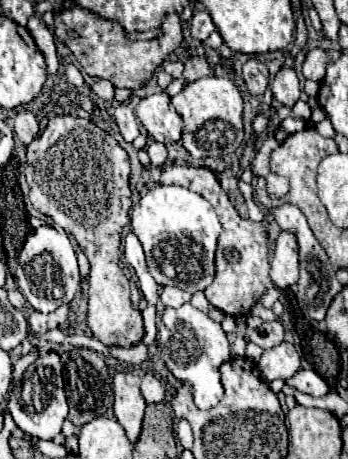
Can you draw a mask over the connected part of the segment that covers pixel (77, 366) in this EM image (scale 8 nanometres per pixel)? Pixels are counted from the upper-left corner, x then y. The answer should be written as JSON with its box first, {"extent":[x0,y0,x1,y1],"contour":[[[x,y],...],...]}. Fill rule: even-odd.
{"extent":[60,348,112,426],"contour":[[[74,348],[70,352],[62,352],[60,362],[62,362],[62,374],[64,374],[64,392],[70,406],[68,420],[76,426],[84,426],[90,420],[104,416],[112,404],[112,388],[110,388],[108,368],[102,356],[96,350]]]}

